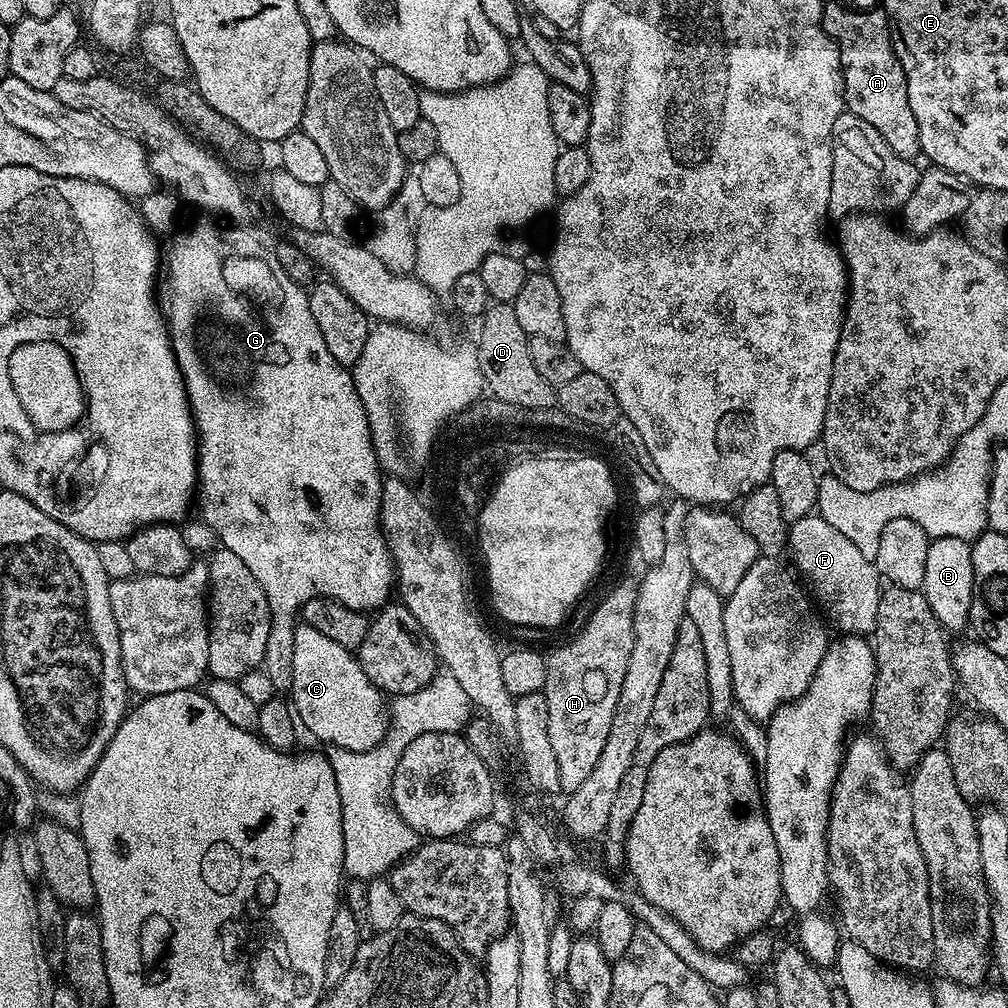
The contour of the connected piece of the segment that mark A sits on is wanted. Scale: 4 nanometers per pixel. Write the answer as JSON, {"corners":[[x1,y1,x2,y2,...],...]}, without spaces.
{"corners":[[825,3,824,30,840,47,845,109,862,118,862,122,870,122,898,158,915,161,921,155,918,122,914,122,914,110,910,110,906,74,894,54,892,31,883,7,859,12,856,8]]}

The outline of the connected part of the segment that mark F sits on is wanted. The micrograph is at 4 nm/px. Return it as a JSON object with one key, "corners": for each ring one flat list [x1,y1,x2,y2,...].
{"corners":[[819,514,804,516,791,523,788,533,788,552,792,554,793,567,798,568,797,573,805,582,811,597,819,606,819,609,839,626,840,632,847,635,871,635,877,624,878,602,882,591,882,577,876,569,873,561,863,557,859,553,858,546,845,538,837,529,821,518]]}

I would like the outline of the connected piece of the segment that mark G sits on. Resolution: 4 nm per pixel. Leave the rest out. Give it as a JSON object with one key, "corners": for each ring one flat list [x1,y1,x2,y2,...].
{"corners":[[204,218,208,220,200,220,193,226,189,232,180,232,172,240,168,252,166,248,166,264,168,260,168,277,163,277,162,283,158,288,158,300,162,305,163,315,166,317,166,327,168,330,168,338,172,342,172,352,176,356,176,365,180,367,180,372,184,375,184,388,188,392,188,404,193,410,194,419,196,421,196,430,198,433,198,504,200,500,200,516,206,523,212,527,212,532,221,541,219,542,223,548,230,550,231,553,242,558,242,563,250,570,254,578,257,579,258,585,262,588,262,593,266,596,269,604,296,604,303,609,306,602,310,602,310,598,318,598,324,596,328,600,336,600,342,606,346,606,350,610,358,610,365,614,375,613,389,603,390,597,394,592,394,565,392,556,388,553,388,541,384,538,384,530,380,527,380,499,382,498,382,468,376,459,376,452,372,449,372,435,370,434,370,426,365,421,366,410,362,406,362,398,356,397,356,387,352,381,351,371,345,365,338,363,334,358,334,354,330,354,330,350,326,350,326,342,322,338,322,333,318,330,318,322,314,322,314,314,310,314,308,309,308,294,301,285,291,280,290,275,282,270,282,266,278,264,276,258,260,240,256,240,256,236,244,226,229,226,224,222,217,222,212,218]]}

